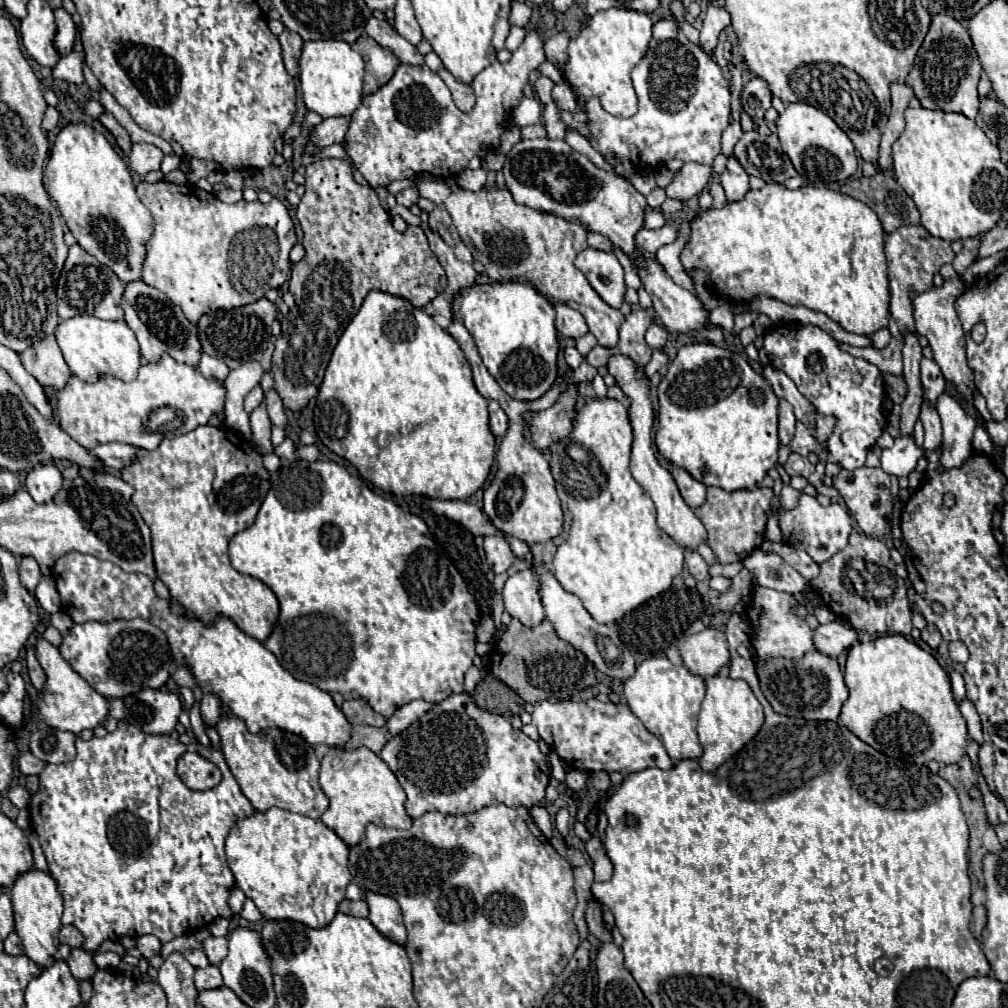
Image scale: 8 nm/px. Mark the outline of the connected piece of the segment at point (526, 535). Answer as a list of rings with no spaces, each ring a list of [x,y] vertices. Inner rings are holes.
[[[455,322],[447,328],[449,334],[453,334],[453,338],[459,342],[461,350],[465,352],[467,362],[471,364],[473,370],[473,382],[477,386],[477,390],[485,396],[485,398],[493,398],[501,404],[501,408],[505,410],[507,418],[509,418],[509,430],[503,436],[499,450],[497,450],[497,474],[493,478],[493,482],[485,488],[483,494],[483,510],[489,516],[489,520],[503,532],[513,534],[529,544],[537,544],[537,542],[547,542],[555,536],[561,534],[563,530],[563,510],[561,510],[561,502],[557,498],[557,490],[555,490],[555,482],[549,470],[549,462],[545,460],[545,456],[525,438],[525,416],[523,414],[531,414],[531,412],[539,412],[543,408],[549,408],[557,402],[557,396],[561,396],[563,392],[569,390],[569,384],[579,382],[591,382],[598,374],[597,369],[591,366],[585,358],[578,368],[572,369],[569,382],[557,384],[555,388],[551,388],[545,396],[541,396],[539,400],[531,400],[531,402],[521,402],[511,398],[497,382],[495,378],[487,372],[487,368],[481,362],[481,356],[477,352],[477,346],[471,338],[471,334],[467,332],[467,328],[461,322]],[[519,478],[521,478],[521,496],[519,496]]]

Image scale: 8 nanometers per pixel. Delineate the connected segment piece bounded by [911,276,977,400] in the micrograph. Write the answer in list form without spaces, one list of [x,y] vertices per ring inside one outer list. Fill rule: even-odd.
[[[961,276],[949,278],[941,286],[931,286],[929,290],[911,298],[911,304],[913,304],[913,318],[915,318],[917,334],[923,334],[929,340],[929,346],[933,348],[933,354],[935,354],[933,358],[939,364],[945,380],[953,382],[957,392],[963,398],[971,400],[977,388],[973,386],[973,374],[965,362],[965,332],[955,312],[955,300],[963,294],[963,290],[965,290],[965,282]]]

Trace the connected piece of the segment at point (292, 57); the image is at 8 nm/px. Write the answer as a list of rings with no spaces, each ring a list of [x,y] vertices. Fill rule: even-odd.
[[[283,30],[279,36],[281,48],[283,48],[283,60],[285,60],[285,68],[287,72],[295,78],[299,72],[299,56],[301,56],[301,48],[303,48],[303,40],[297,32],[291,30]]]

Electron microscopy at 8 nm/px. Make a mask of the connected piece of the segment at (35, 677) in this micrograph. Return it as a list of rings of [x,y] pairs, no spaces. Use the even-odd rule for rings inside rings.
[[[27,650],[27,668],[29,668],[29,678],[31,678],[33,686],[35,686],[37,690],[41,690],[41,688],[45,686],[47,674],[45,674],[45,670],[41,668],[41,664],[37,662],[33,650]]]

